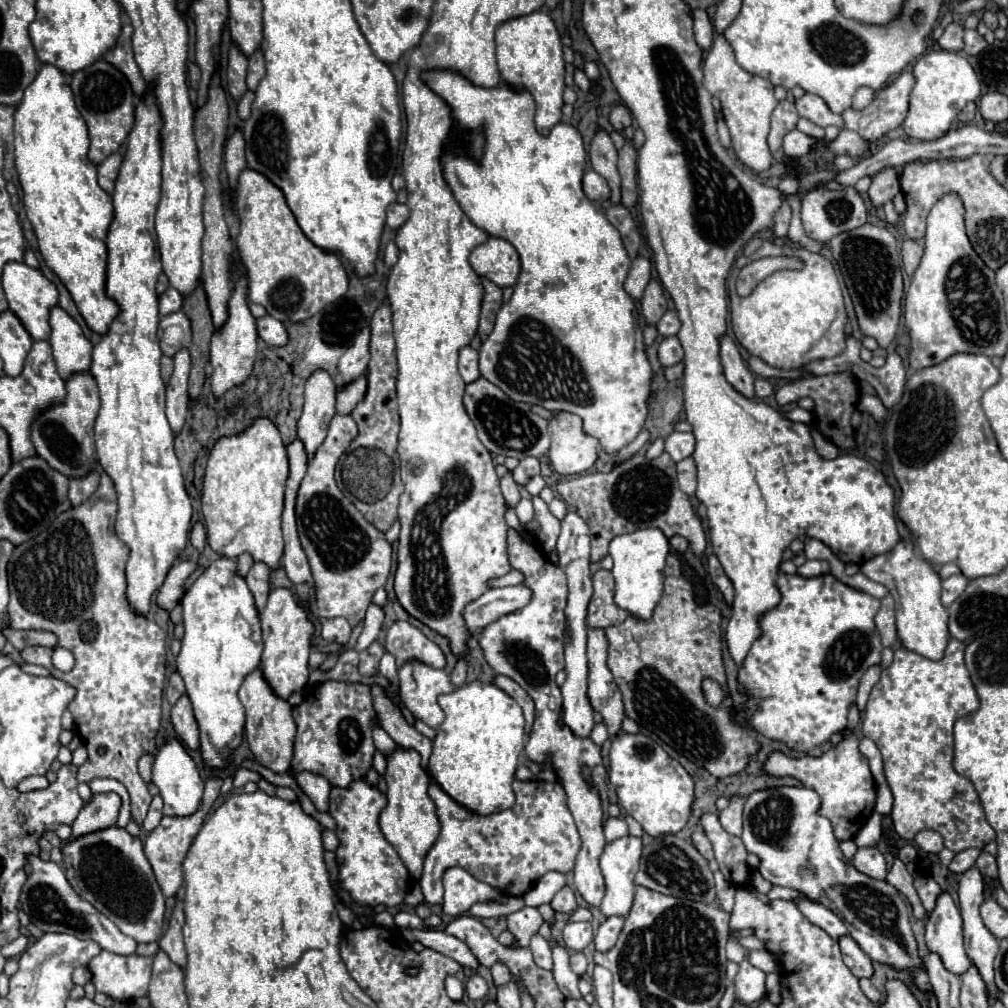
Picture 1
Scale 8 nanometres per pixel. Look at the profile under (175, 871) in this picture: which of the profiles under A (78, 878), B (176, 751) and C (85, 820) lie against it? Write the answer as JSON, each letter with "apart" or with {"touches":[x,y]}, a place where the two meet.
{"A":{"touches":[153,871]},"B":{"touches":[192,813]},"C":"apart"}

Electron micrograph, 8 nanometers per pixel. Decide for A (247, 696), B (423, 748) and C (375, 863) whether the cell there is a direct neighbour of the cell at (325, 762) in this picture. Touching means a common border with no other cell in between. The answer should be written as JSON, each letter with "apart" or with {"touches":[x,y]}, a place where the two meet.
{"A":{"touches":[294,738]},"B":{"touches":[373,704]},"C":{"touches":[348,785]}}

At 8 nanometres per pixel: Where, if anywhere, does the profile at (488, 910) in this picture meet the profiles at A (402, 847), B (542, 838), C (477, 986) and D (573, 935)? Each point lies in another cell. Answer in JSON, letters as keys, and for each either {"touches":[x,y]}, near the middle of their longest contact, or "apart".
{"A":"apart","B":{"touches":[515,896]},"C":"apart","D":"apart"}

